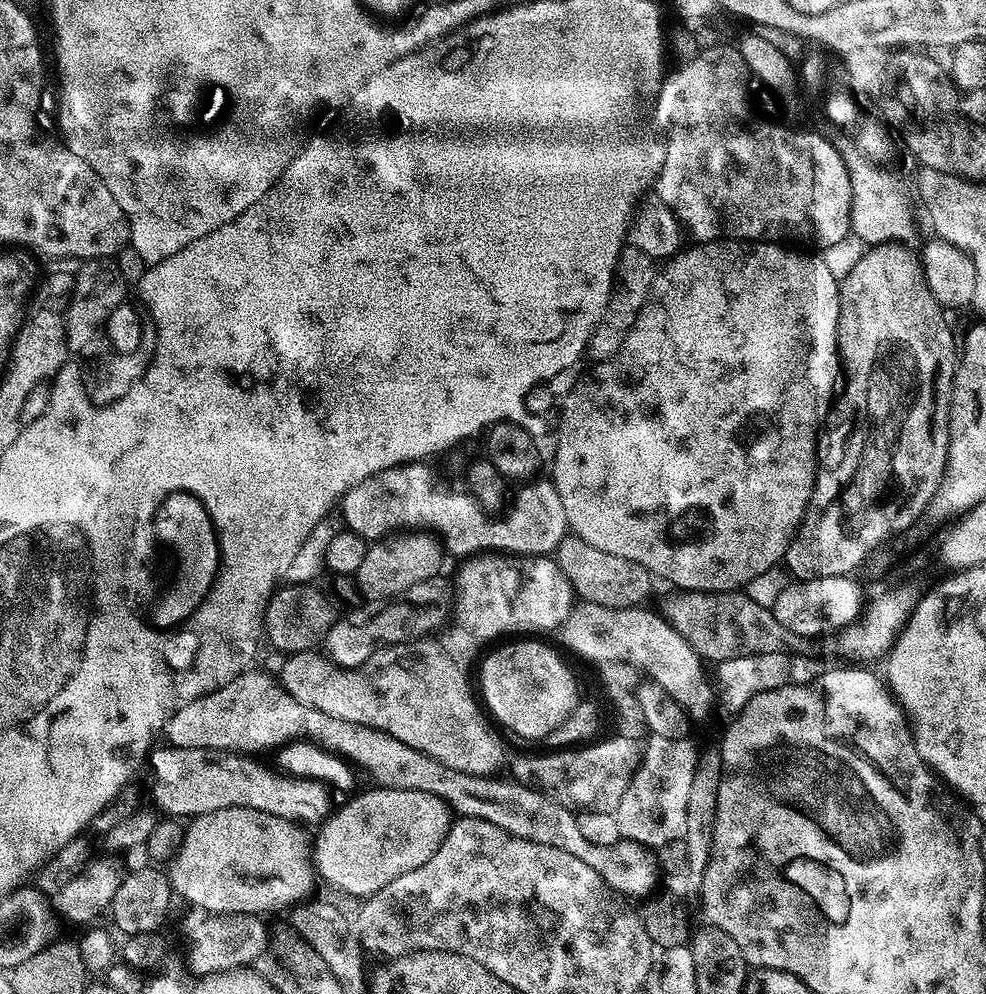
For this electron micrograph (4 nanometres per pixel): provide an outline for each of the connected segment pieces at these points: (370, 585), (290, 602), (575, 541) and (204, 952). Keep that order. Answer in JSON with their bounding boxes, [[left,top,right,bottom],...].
[[354,530,446,601],[263,583,338,655],[554,534,654,608],[186,913,270,978]]

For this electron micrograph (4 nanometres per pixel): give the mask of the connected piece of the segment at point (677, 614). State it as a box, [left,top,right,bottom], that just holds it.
[662,590,813,662]

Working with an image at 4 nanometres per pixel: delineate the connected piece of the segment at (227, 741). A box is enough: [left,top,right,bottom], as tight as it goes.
[163,672,662,898]

